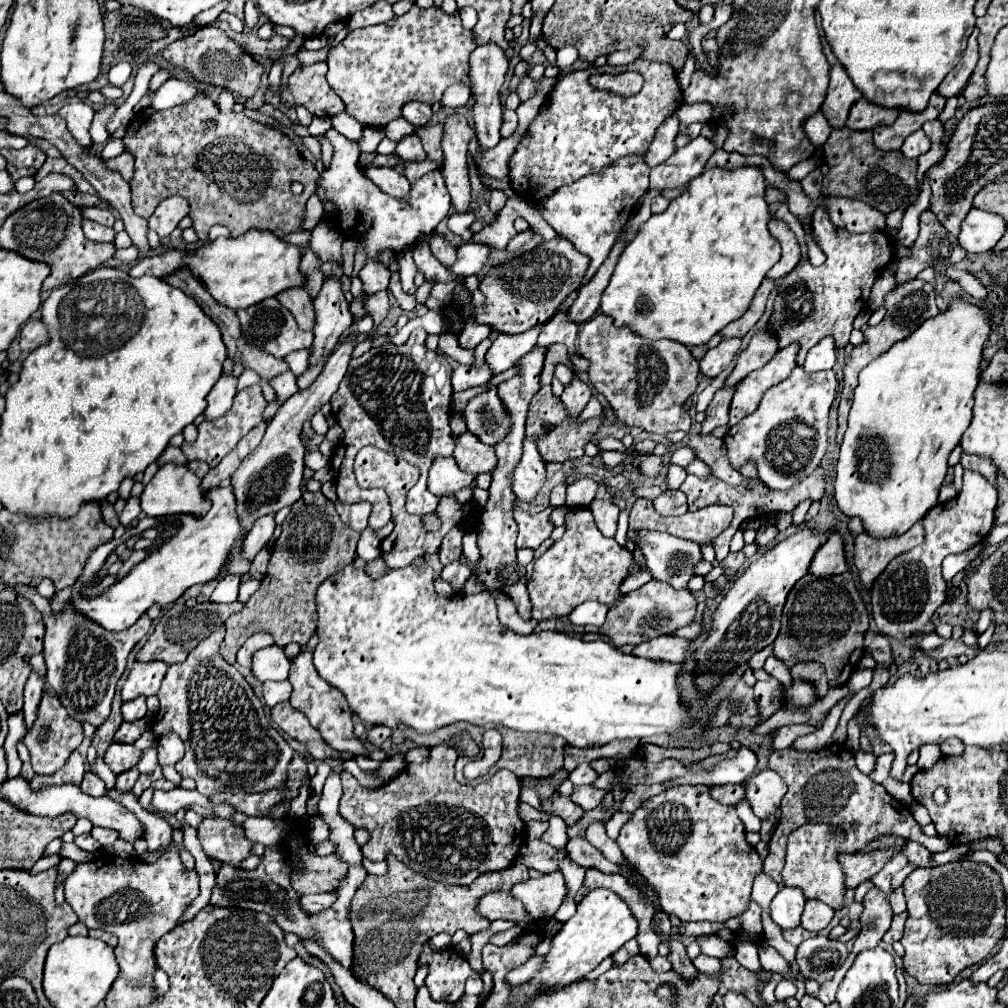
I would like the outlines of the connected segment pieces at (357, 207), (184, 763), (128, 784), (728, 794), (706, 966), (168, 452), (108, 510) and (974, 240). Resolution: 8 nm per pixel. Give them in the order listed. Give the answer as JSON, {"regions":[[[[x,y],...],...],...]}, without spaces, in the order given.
{"regions":[[[[330,128],[324,138],[328,138],[334,146],[334,158],[330,162],[330,166],[320,174],[320,184],[318,184],[318,196],[320,200],[332,200],[334,206],[338,208],[338,216],[336,216],[336,224],[340,226],[340,230],[344,230],[348,236],[352,234],[366,234],[366,250],[368,250],[368,262],[366,266],[360,270],[358,278],[362,280],[362,290],[366,294],[374,294],[380,290],[388,288],[388,280],[390,280],[390,270],[380,264],[376,260],[380,250],[402,250],[408,244],[414,244],[416,236],[422,232],[432,232],[438,222],[442,218],[448,216],[450,210],[450,194],[446,192],[446,184],[442,180],[440,170],[428,172],[424,174],[418,182],[412,184],[410,190],[410,200],[396,200],[388,194],[384,194],[370,178],[366,178],[360,170],[358,170],[358,156],[360,150],[354,142],[350,142],[346,136],[342,136],[340,132],[336,132],[334,128]]],[[[224,628],[214,630],[182,664],[170,666],[170,672],[164,676],[158,692],[160,710],[152,720],[152,732],[158,738],[170,732],[182,738],[186,744],[186,756],[176,762],[176,768],[182,778],[194,778],[198,792],[204,796],[214,796],[220,792],[268,792],[272,788],[280,788],[280,784],[288,780],[288,766],[294,758],[294,750],[278,728],[266,718],[264,706],[246,678],[218,654],[222,638]]],[[[130,768],[130,770],[126,770],[126,772],[120,772],[120,774],[116,776],[116,788],[118,788],[120,792],[132,790],[134,782],[138,780],[138,776],[140,776],[138,768]]],[[[742,784],[714,786],[714,788],[710,788],[710,794],[712,794],[718,802],[734,806],[736,802],[740,802],[740,800],[742,800],[742,796],[744,796],[744,786],[742,786]]],[[[700,954],[692,962],[698,971],[704,972],[705,974],[710,974],[710,975],[720,971],[722,967],[721,960],[714,957],[706,956],[704,954]]],[[[168,446],[164,452],[162,452],[162,456],[156,460],[158,462],[158,466],[164,466],[164,464],[180,464],[180,466],[184,466],[188,460],[186,460],[186,456],[184,456],[184,452],[178,448],[178,446]]],[[[100,502],[100,510],[102,510],[102,518],[104,518],[104,522],[108,526],[116,528],[120,524],[118,522],[118,514],[116,514],[116,510],[114,510],[114,506],[110,502]]],[[[972,208],[962,224],[958,242],[966,252],[988,252],[1004,234],[1004,220],[994,212]]]]}

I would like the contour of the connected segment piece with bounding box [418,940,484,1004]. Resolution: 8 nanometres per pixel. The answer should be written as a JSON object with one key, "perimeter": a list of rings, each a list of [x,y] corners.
{"perimeter":[[[430,940],[424,942],[422,954],[418,958],[418,968],[428,966],[426,988],[430,990],[432,1000],[436,1002],[458,1002],[464,994],[464,982],[468,976],[482,976],[482,972],[474,972],[464,956],[454,952],[454,948],[432,950]]]}

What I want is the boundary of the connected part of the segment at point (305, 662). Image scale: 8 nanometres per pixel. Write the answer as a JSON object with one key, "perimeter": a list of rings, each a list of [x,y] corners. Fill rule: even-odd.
{"perimeter":[[[304,650],[296,660],[292,660],[292,670],[290,670],[290,678],[288,680],[294,686],[294,692],[290,696],[290,704],[306,714],[310,724],[324,736],[324,740],[334,750],[350,753],[351,750],[360,750],[362,754],[365,753],[366,744],[362,740],[358,740],[356,736],[352,736],[354,734],[354,720],[352,720],[350,706],[346,702],[346,696],[338,688],[330,686],[326,680],[320,678],[320,674],[316,672],[316,668],[312,664],[312,654],[308,650]]]}

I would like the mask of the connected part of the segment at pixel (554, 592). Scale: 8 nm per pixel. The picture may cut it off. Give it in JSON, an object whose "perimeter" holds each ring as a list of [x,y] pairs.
{"perimeter":[[[578,508],[574,512],[570,512],[570,516],[566,516],[566,532],[564,536],[554,542],[536,562],[534,562],[534,572],[532,578],[528,582],[528,592],[530,592],[530,600],[532,600],[532,618],[534,620],[544,620],[544,618],[560,618],[560,616],[568,616],[578,604],[588,602],[588,600],[596,600],[600,604],[606,604],[608,608],[616,606],[620,602],[620,598],[624,596],[620,592],[622,582],[630,576],[632,570],[640,570],[644,566],[640,566],[634,558],[634,554],[626,548],[622,548],[614,538],[606,538],[594,522],[592,510],[584,510]]]}

